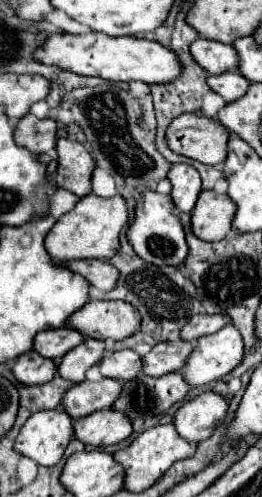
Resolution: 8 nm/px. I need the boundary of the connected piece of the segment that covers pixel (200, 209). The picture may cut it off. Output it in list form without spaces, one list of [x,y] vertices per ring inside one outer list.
[[[203,190],[193,210],[191,228],[201,240],[217,242],[233,230],[233,200],[213,190]]]

